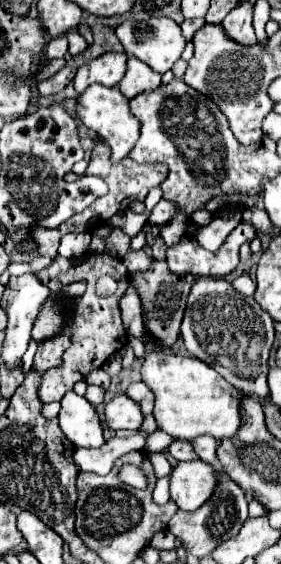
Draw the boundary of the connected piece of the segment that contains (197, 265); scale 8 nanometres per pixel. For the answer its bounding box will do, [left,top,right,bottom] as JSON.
[166,221,256,277]

